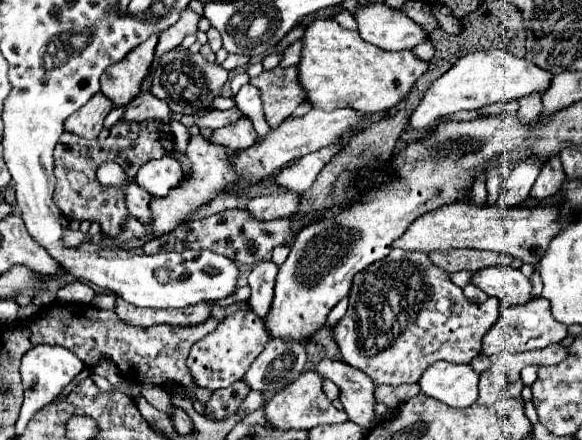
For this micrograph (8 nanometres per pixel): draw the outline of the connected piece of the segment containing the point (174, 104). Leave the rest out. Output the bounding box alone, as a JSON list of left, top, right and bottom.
[151,47,229,115]

